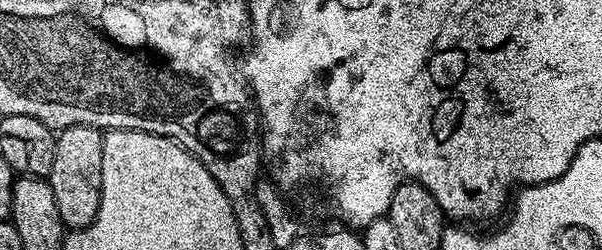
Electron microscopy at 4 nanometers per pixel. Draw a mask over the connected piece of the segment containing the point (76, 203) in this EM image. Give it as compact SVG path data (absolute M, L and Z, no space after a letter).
M73 125L69 129L60 130L56 134L55 163L51 163L48 175L49 186L55 195L55 207L59 207L59 215L63 219L66 230L85 229L99 211L101 202L101 184L103 183L103 133L90 125Z

